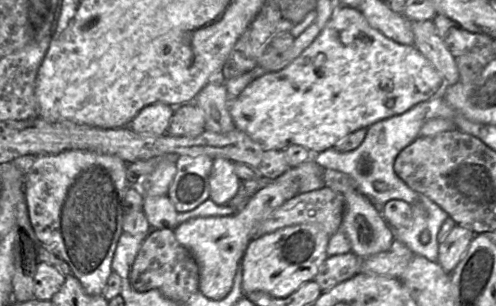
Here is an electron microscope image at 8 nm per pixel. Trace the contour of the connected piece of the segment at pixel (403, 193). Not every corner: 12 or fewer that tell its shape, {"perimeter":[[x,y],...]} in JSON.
{"perimeter":[[404,182],[373,192],[411,206],[412,224],[395,238],[414,255],[438,262],[437,236],[448,214]]}

